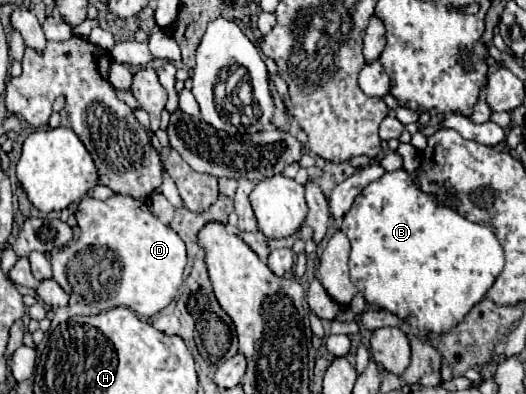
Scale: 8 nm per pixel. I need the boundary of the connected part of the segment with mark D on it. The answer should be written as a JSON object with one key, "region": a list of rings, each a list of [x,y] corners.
{"region":[[[122,194],[104,202],[86,196],[78,204],[76,220],[80,238],[74,246],[64,246],[50,258],[54,280],[70,296],[98,310],[128,306],[146,318],[172,302],[182,284],[186,246],[172,228],[150,212],[148,204]]]}

